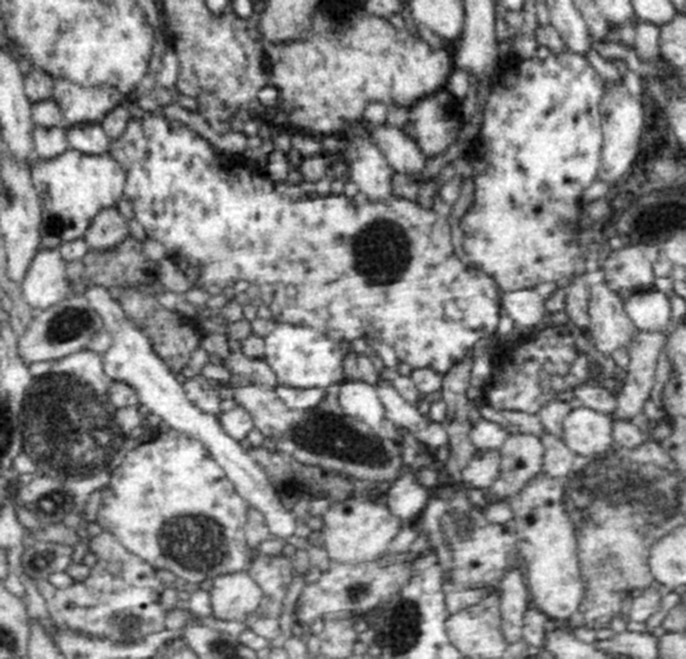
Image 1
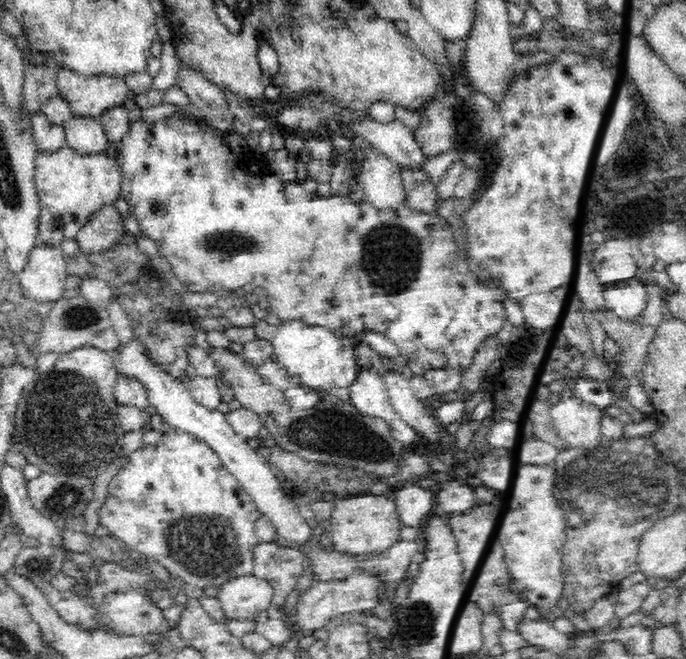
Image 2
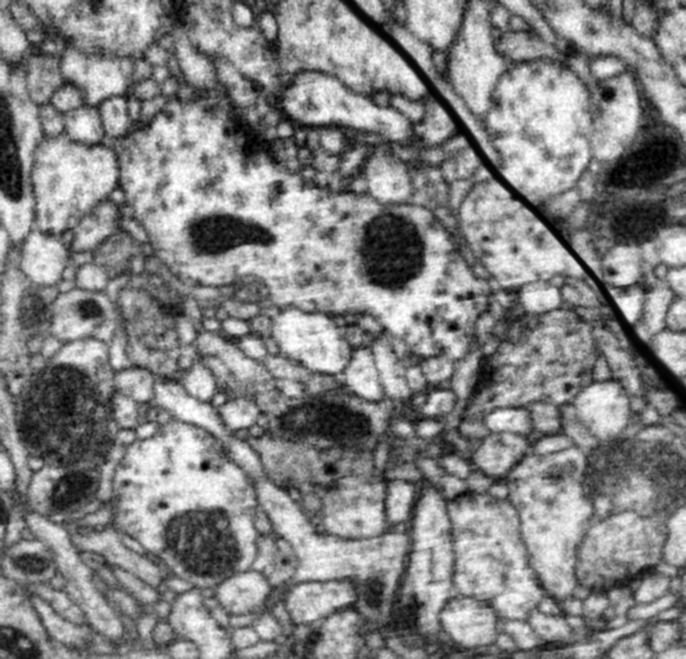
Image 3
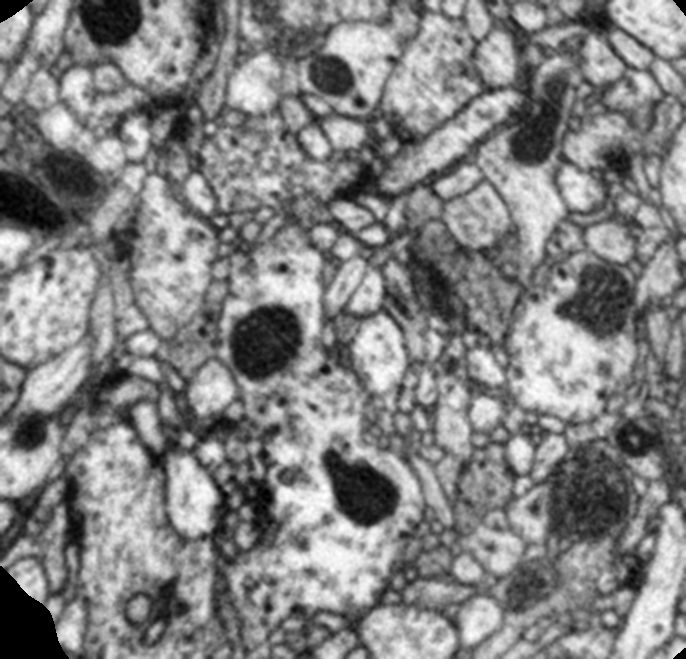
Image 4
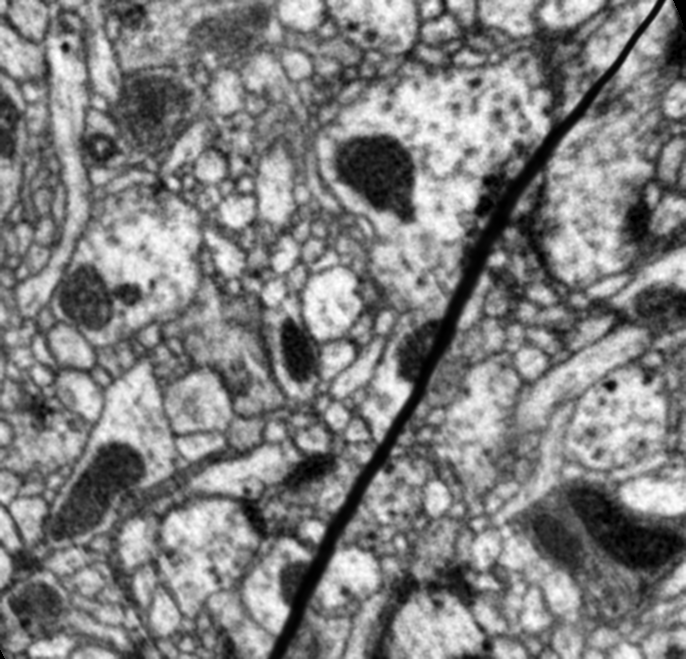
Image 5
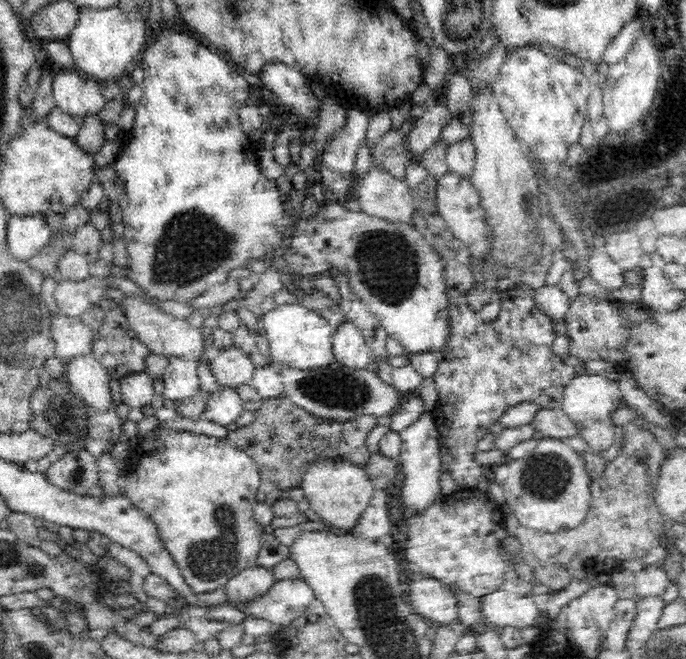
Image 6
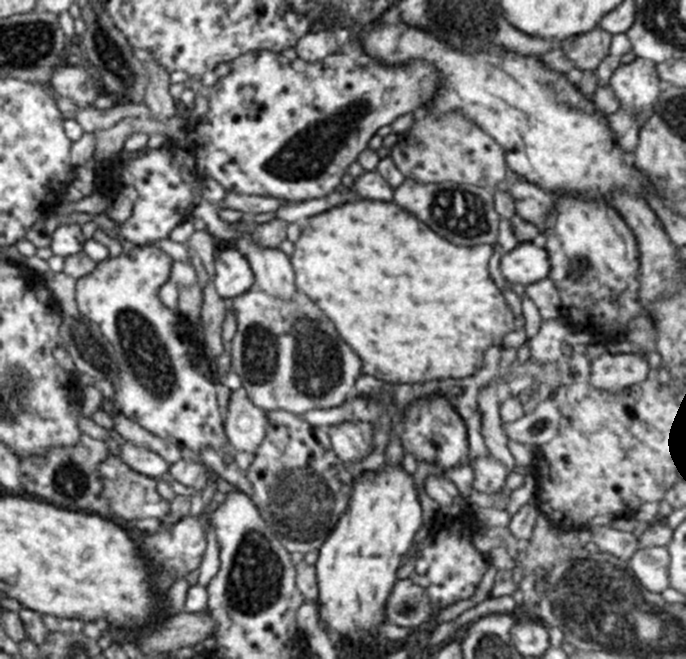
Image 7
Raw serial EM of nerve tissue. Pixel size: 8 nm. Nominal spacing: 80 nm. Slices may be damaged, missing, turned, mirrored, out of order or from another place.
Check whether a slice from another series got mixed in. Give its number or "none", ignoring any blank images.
7

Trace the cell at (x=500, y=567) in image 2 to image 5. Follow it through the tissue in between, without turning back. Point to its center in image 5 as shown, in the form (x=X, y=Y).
(x=207, y=543)

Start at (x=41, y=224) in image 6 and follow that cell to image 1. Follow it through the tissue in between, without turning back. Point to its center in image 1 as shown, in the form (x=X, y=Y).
(x=45, y=285)

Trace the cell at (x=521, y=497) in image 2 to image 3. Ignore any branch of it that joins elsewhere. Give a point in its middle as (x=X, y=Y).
(x=548, y=492)

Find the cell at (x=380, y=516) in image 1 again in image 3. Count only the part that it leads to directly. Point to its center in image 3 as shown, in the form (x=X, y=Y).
(x=355, y=509)

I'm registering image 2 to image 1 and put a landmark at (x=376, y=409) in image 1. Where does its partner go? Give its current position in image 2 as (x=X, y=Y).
(x=389, y=412)

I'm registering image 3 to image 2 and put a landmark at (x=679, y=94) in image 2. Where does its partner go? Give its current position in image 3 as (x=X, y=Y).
(x=685, y=104)

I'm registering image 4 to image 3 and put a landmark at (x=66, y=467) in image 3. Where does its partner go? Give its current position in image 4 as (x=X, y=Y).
(x=628, y=459)

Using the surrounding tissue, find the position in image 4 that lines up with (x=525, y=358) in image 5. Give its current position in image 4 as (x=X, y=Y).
(x=143, y=346)

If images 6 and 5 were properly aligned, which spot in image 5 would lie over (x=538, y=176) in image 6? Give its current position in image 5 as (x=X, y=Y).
(x=551, y=441)

